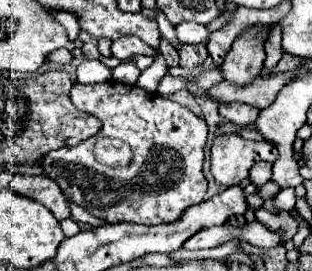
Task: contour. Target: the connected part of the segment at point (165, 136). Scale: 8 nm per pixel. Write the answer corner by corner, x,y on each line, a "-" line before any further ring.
76,82
76,84
72,86
72,90
70,90
70,96
72,96
72,104
74,104
78,110
88,112
88,114
94,114
94,116
102,122
102,130
100,130
94,138
90,138
90,140
86,140
86,142
82,142
82,144
78,144
78,146
74,146
74,148
50,150
50,152
42,158
42,170
44,170
44,174
46,174
48,178
54,178
54,180
56,180
56,184
62,188
64,196
66,196
70,202
74,202
74,204
86,208
90,214
94,214
94,216
98,216
98,218
104,218
106,222
112,222
112,224
116,224
116,222
136,222
136,224
166,224
166,222
176,222
186,208
190,208
192,204
204,202
206,178
204,178
204,174
202,174
202,162
204,162
204,146
206,146
206,136
208,136
208,126
206,126
204,118
198,118
194,112
190,112
188,108
180,106
178,102
174,102
174,100
170,100
170,98
164,98
164,96
146,92
146,90
138,88
138,86
120,84
120,82
116,82
116,84
108,84
108,82
102,82
102,84
78,84
78,82

